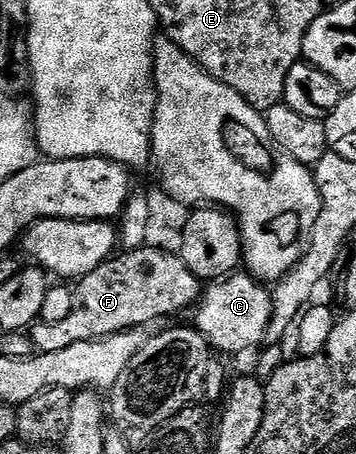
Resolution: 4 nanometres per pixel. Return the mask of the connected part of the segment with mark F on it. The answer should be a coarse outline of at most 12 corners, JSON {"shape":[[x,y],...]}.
{"shape":[[118,253],[80,279],[67,320],[31,327],[63,352],[190,311],[202,279],[172,253]]}

